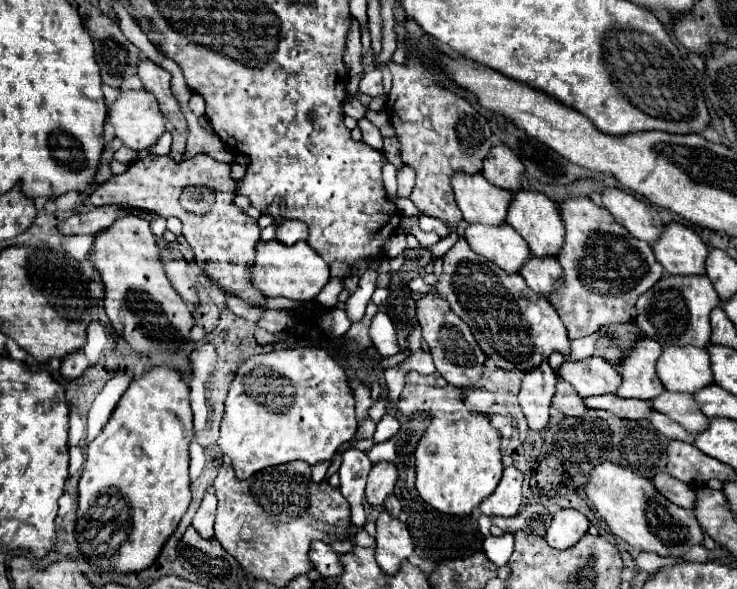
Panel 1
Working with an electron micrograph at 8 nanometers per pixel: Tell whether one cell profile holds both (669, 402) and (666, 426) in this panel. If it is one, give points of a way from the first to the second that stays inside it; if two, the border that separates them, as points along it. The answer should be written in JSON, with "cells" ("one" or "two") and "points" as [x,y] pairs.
{"cells":"two","points":[[653,410],[660,411],[660,413],[667,415],[670,419],[672,419],[672,421],[679,423],[686,431],[688,431],[688,433],[695,434]]}

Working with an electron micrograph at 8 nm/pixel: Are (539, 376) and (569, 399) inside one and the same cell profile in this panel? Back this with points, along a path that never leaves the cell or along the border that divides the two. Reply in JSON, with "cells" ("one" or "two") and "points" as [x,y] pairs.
{"cells":"two","points":[[551,406],[551,400],[555,393],[557,378]]}

